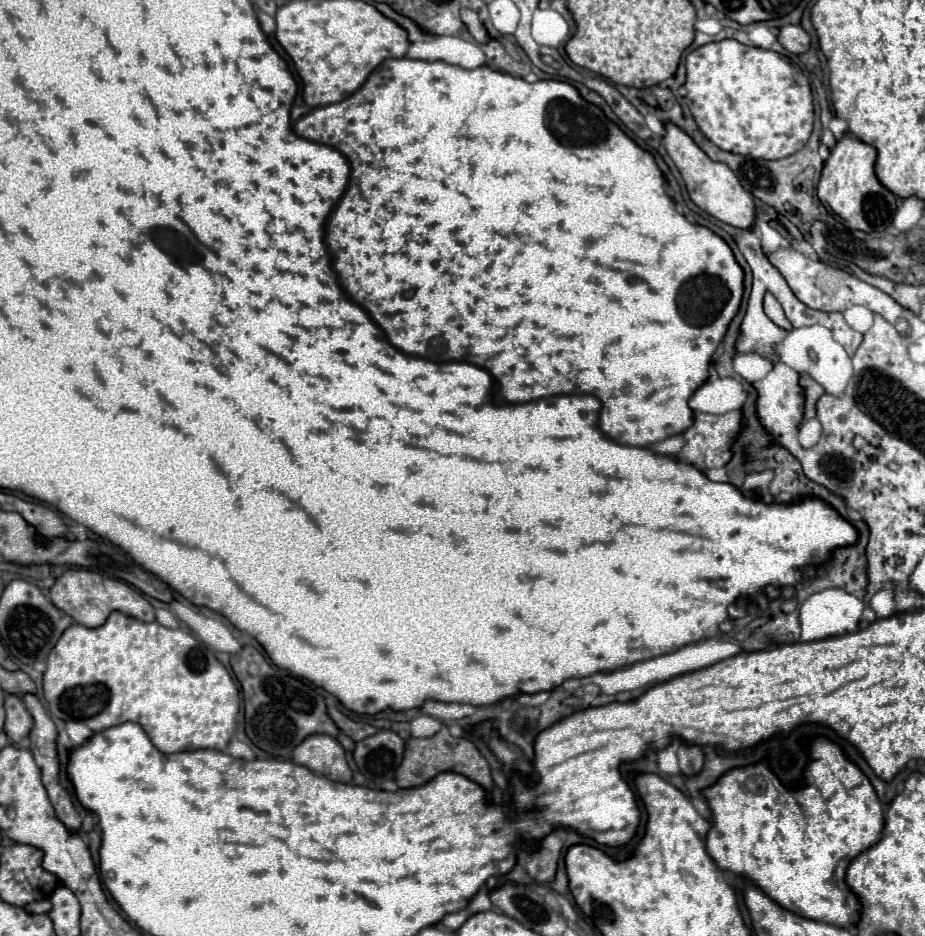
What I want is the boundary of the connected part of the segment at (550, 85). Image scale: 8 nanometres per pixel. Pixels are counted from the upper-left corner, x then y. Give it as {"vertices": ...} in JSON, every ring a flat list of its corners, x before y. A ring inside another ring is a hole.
{"vertices":[[397,58,397,60,385,60,369,78,367,82,349,98,345,98,343,102,337,104,329,104,329,106,321,106,311,110,309,114,305,114,303,118,299,118,293,126,295,134,299,134,301,138,319,142,319,144,327,144,337,148,341,154,347,156,349,164,351,164,351,180,349,180,349,188,345,192,345,196,341,198,341,204,335,206,333,214,329,216,327,222,327,246,331,256,337,256,337,260,333,258,333,268,339,274,341,286,349,290,351,282,353,282,353,300,357,304,361,304,363,308,367,308,367,312,371,314,371,318,385,330,385,334,389,336,389,342,399,348,405,354,413,354,413,356,421,356,427,358,431,362,451,362,451,360,463,360,463,362,471,362,475,366,481,366,485,370,491,372,491,376,497,380,501,392,497,396,499,402,531,402,531,400,539,400,539,398,547,398,547,396,557,396,557,394,593,394,603,402,601,408,601,416,599,416,599,426,601,430,615,442,619,444,627,444,627,446,653,446,665,438,683,434,693,420,693,410,689,408,689,398,695,394,695,390,707,382,709,378,709,368,711,368,711,358,719,346,719,342,723,340,731,320,735,318,739,306,741,306,741,298,743,298,743,268,739,266,739,262,733,256,733,250,729,248,729,244,717,236,715,232,711,232,705,226,697,226,687,222,687,218,683,214,679,214,675,210,675,202,667,196,665,192,665,176,659,170,659,166,655,164,655,158,643,150,641,146,637,146,615,122,611,122,603,110,591,102,587,102,585,98,581,98,581,94,577,92,577,88,569,82,561,82,561,80,539,80,535,84,529,84,523,78,515,78,507,72,501,70,493,70,489,66,479,66,473,70,461,68,461,66,453,66,447,62,423,62,423,60,411,60,411,58],[407,290,413,290,411,298,405,298,403,294]]}

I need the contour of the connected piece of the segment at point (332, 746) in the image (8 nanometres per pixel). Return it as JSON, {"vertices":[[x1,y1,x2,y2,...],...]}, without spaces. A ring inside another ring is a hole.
{"vertices":[[327,734,307,736,307,740,303,740,299,748,295,748,293,760,333,782,351,782,351,770,345,760,345,750,335,738]]}

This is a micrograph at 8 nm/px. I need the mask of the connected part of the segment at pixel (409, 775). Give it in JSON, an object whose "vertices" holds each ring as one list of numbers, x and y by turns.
{"vertices":[[443,726,435,736,431,738,409,738,405,742,405,754,403,754,403,764,399,766,399,772,395,772,395,782,399,784,399,788,415,788,421,786,425,782,429,782,435,774,439,772,459,772,467,778,471,778,473,782,481,784,491,798,493,792,493,780,491,780,491,772,489,772,489,764,487,760,481,756,481,752,475,748,475,744,467,738,453,738,447,730,447,726]]}

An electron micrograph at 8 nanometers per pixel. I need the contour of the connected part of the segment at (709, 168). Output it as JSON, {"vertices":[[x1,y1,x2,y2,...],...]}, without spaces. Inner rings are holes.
{"vertices":[[673,122,665,124,665,136,661,138,667,154,671,156,671,160,675,162,675,166,679,168,689,198,707,214,715,216,717,220,737,226,737,228,751,228,753,220,755,220,755,206,753,206,753,196,741,186,739,178,733,174,733,170,727,164,721,162,713,162,693,140,689,134,685,134,679,126,675,126]]}

